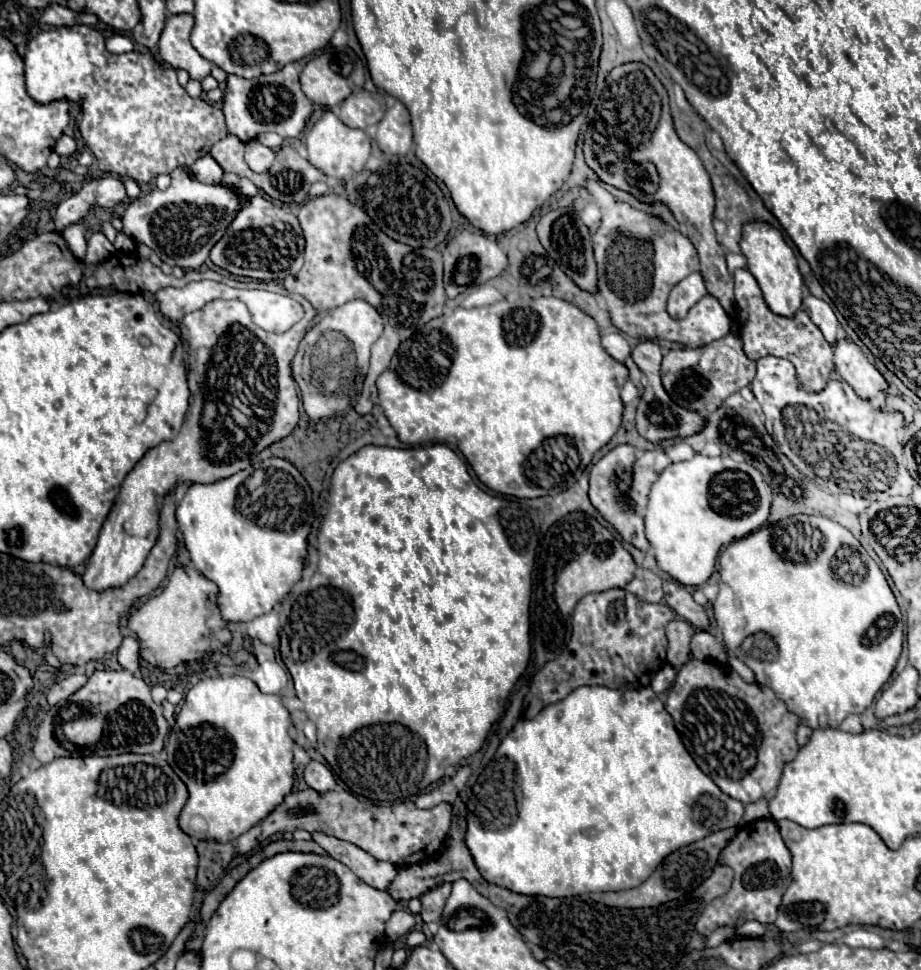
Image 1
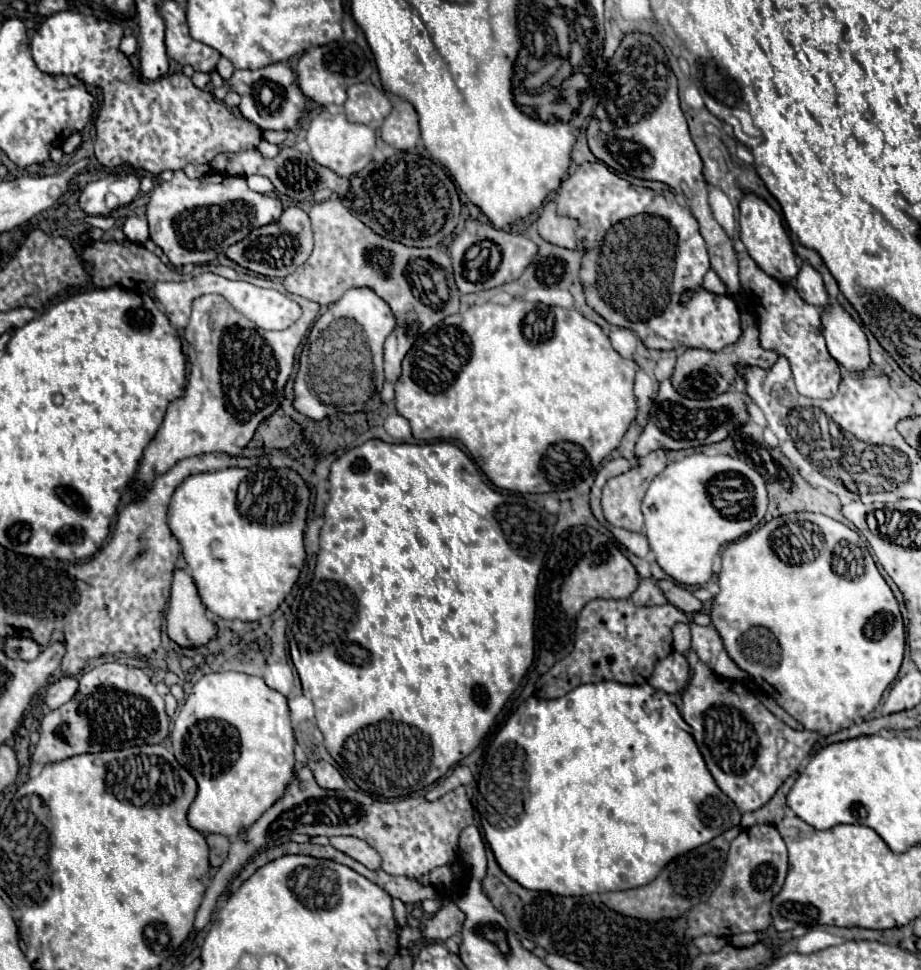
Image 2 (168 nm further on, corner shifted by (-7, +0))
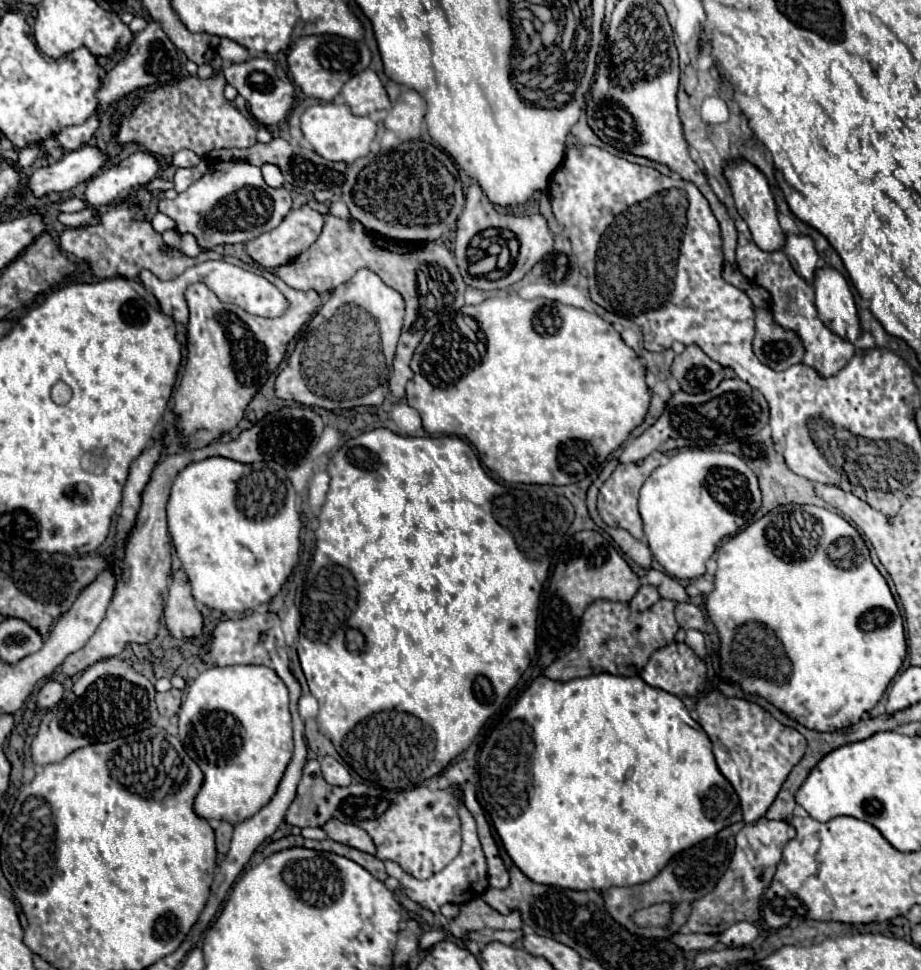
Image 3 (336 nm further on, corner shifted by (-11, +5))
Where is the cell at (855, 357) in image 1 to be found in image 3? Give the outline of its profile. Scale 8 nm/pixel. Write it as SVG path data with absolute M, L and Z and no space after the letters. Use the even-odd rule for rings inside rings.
M831 266L817 268L813 286L817 294L815 306L821 322L837 336L849 342L857 340L861 334L861 324L853 302L853 294L843 274Z

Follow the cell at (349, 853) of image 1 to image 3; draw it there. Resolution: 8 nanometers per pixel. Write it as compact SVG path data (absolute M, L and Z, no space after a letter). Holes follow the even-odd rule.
M331 818L325 822L323 826L325 834L339 842L339 844L347 844L351 848L357 848L361 852L367 852L367 854L375 854L375 844L373 840L369 838L369 834L365 830L361 830L359 826L351 826L351 824L345 824L345 822L339 822L337 818Z

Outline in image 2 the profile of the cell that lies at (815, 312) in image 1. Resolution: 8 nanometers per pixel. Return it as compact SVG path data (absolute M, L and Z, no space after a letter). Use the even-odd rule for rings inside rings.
M801 263L801 271L795 279L795 289L803 301L819 307L821 311L823 311L823 307L827 307L827 303L831 303L825 287L823 287L821 275L807 263Z

